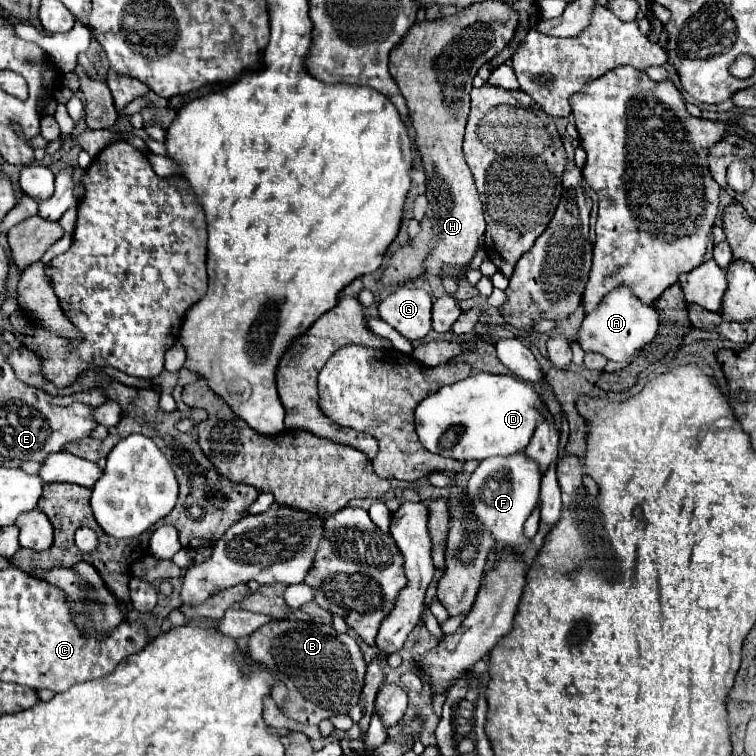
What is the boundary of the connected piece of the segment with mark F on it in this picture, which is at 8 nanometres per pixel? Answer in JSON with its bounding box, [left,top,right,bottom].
[466,453,540,555]

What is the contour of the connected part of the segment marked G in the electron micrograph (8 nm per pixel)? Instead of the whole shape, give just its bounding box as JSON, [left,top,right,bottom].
[378,287,432,339]

